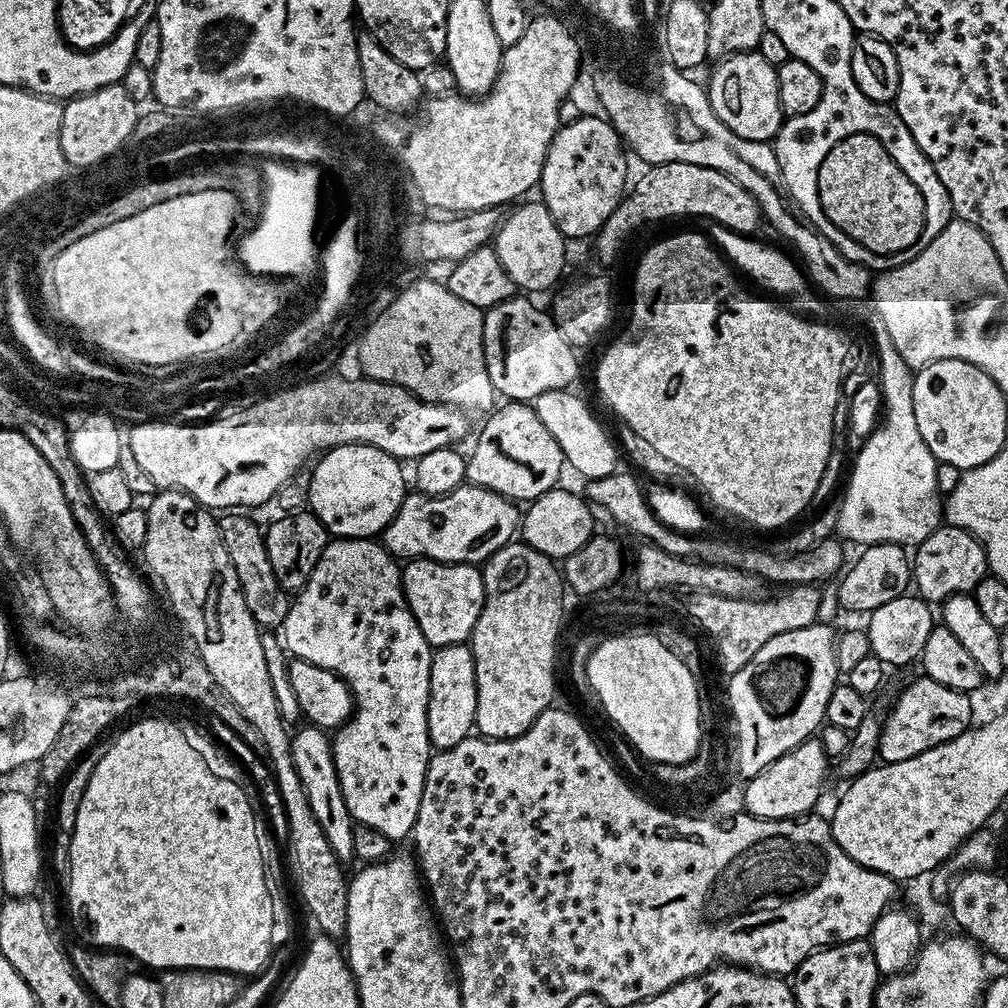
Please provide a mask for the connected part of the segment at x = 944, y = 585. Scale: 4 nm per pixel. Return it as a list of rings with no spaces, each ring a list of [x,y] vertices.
[[[951,526],[935,528],[922,543],[915,545],[910,565],[915,591],[921,600],[929,602],[943,602],[963,592],[975,593],[978,582],[989,575],[984,547],[966,530]]]

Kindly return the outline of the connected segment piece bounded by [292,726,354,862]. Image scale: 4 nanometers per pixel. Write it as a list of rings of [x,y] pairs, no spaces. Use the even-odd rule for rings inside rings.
[[[304,726],[300,730],[292,738],[292,757],[298,778],[306,790],[310,810],[314,810],[314,818],[318,818],[318,826],[322,826],[322,834],[326,834],[326,840],[330,842],[336,857],[342,862],[351,861],[354,852],[354,821],[346,810],[346,798],[342,798],[342,786],[338,782],[338,770],[332,757],[332,740],[323,728]]]

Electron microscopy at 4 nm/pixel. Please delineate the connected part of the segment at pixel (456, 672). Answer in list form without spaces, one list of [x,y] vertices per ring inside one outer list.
[[[467,643],[451,644],[435,649],[430,666],[430,694],[428,695],[428,737],[432,739],[433,749],[458,746],[473,731],[476,723],[476,671],[471,647]]]

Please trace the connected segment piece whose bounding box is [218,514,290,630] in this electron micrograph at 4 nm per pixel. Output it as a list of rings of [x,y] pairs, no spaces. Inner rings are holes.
[[[221,515],[218,520],[220,534],[224,537],[224,545],[230,554],[230,562],[234,562],[242,598],[246,598],[246,610],[250,610],[254,622],[260,625],[261,629],[276,630],[284,623],[290,607],[290,596],[282,590],[282,586],[278,586],[278,578],[274,578],[274,566],[270,566],[270,554],[266,554],[262,528],[259,528],[248,516],[251,515]]]

